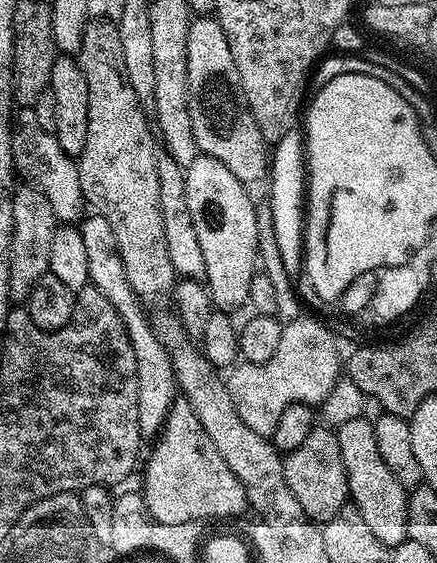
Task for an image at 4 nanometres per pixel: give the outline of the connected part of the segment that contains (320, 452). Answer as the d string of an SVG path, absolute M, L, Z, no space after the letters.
M316 426L301 446L285 453L282 465L284 478L288 478L292 494L296 494L298 511L307 521L319 526L327 524L350 500L344 458L340 458L340 442L329 427Z

